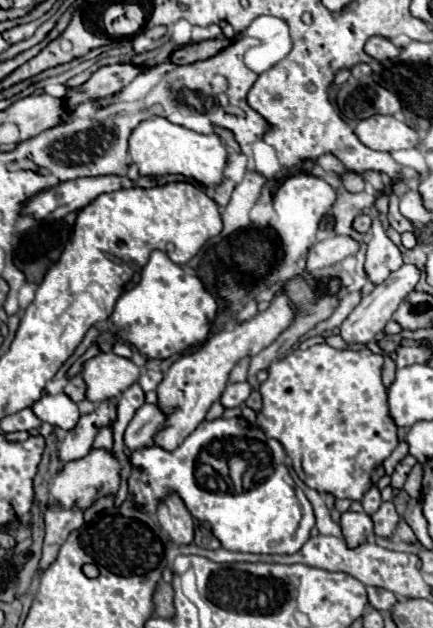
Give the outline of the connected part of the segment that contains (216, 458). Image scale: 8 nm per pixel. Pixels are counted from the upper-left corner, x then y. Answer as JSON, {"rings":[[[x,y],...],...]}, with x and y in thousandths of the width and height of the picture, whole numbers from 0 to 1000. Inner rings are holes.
{"rings":[[[503,666],[490,672],[471,669],[397,720],[351,707],[323,720],[309,720],[300,729],[305,755],[296,761],[296,777],[309,799],[333,803],[333,815],[342,818],[360,815],[360,799],[379,796],[393,783],[411,783],[439,818],[462,828],[462,834],[485,841],[485,847],[494,847],[522,876],[587,882],[679,882],[716,857],[730,825],[711,793],[670,761],[661,739],[637,729],[661,729],[651,707],[624,701],[600,682],[573,678],[559,666]]]}

